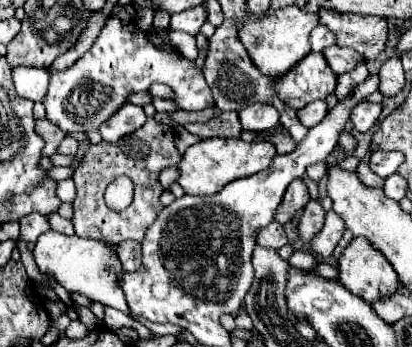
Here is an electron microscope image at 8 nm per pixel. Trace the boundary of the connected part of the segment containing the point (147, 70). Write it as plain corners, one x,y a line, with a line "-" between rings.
110,17
84,57
80,57
66,71
50,73
50,87
44,97
46,119
66,133
94,131
120,105
126,103
130,93
148,91
154,81
166,83
174,91
174,103
184,111
202,111
214,105
212,91
202,75
202,69
198,69
194,61
154,47
148,33
142,31
136,21

